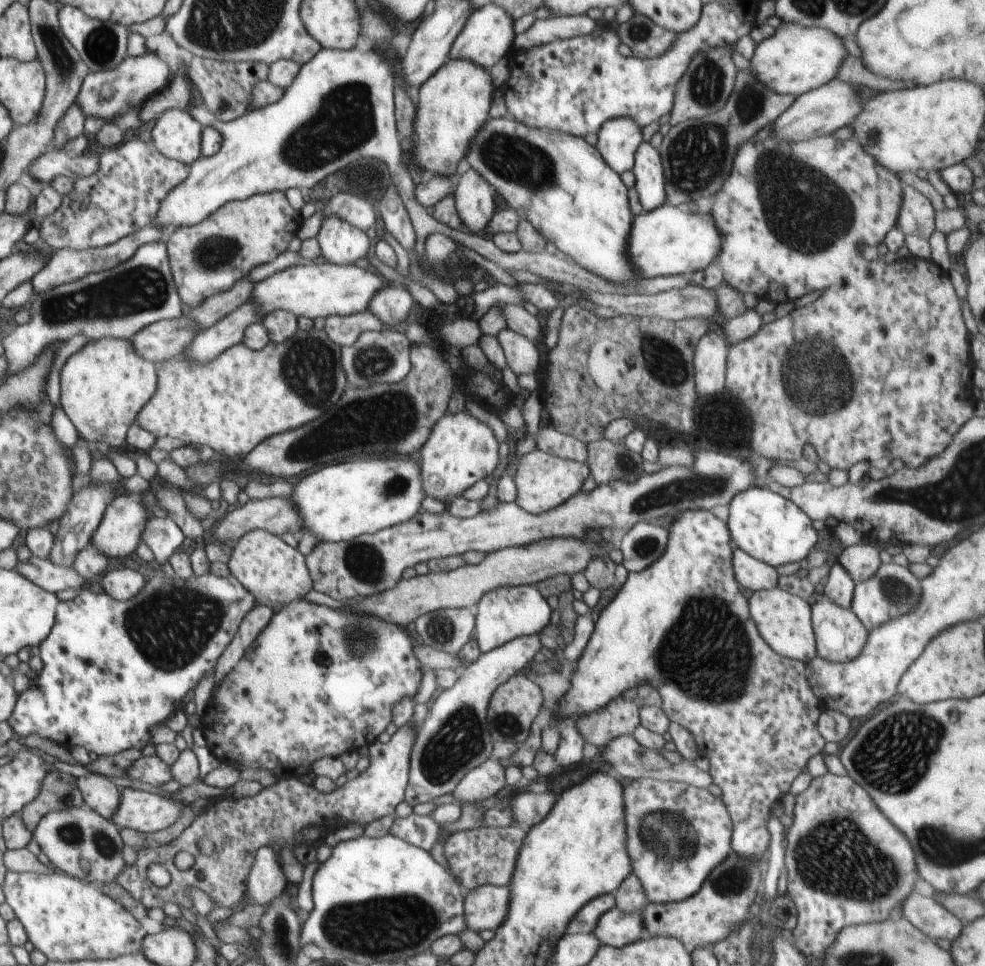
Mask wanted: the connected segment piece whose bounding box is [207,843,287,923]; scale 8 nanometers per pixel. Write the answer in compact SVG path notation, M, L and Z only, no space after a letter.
M268 843L255 851L253 863L250 865L247 874L247 889L239 905L231 907L217 906L208 915L208 922L230 918L236 912L244 910L246 906L260 906L276 898L287 886L287 879L284 877L276 860L275 848Z

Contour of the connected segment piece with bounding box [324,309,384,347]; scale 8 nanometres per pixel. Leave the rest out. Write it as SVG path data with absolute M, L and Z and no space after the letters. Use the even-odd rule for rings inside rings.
M369 309L364 312L343 317L334 315L326 320L325 331L331 342L341 347L352 346L358 337L366 331L382 331L384 325L371 314Z

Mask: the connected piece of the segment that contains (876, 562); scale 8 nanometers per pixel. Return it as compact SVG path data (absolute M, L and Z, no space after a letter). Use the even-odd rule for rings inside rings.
M860 542L847 546L843 550L839 562L855 583L859 580L865 581L874 576L882 564L879 558L880 551L881 548L874 542Z

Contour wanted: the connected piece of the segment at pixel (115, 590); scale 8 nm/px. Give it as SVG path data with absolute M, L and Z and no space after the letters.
M116 567L106 572L101 585L112 598L127 601L142 590L145 581L142 575L132 568Z

